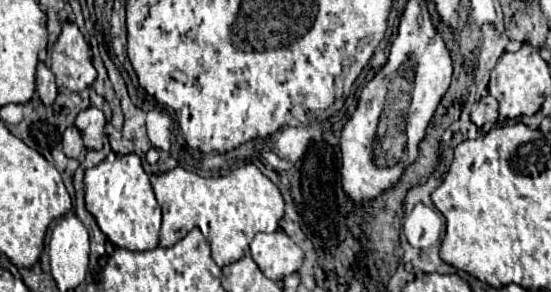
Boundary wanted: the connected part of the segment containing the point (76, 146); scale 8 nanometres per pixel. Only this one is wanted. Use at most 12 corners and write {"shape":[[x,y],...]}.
{"shape":[[75,125],[63,133],[63,151],[67,157],[79,157],[83,139]]}

